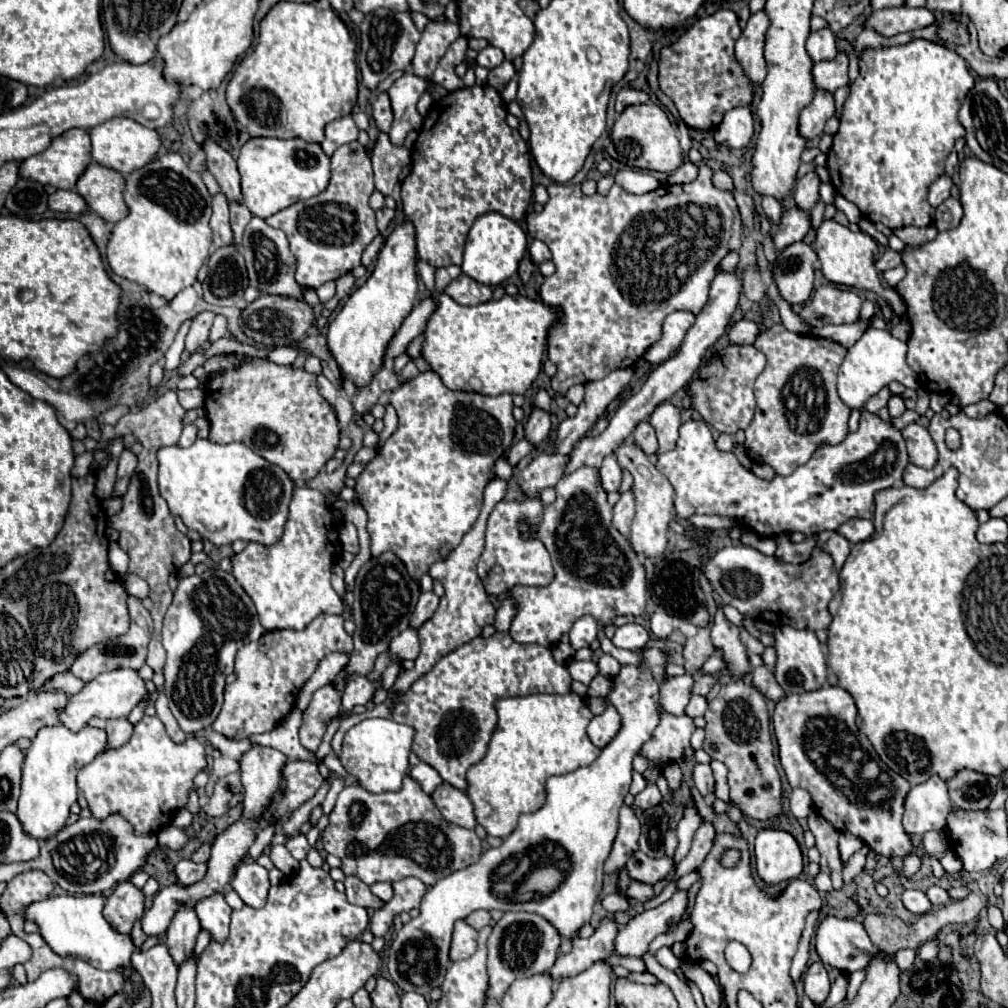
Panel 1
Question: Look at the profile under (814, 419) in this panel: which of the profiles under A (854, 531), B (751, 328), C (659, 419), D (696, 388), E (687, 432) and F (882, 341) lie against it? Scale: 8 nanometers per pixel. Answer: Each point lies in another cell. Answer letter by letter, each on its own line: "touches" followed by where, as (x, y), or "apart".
A: apart
B: touches (756, 335)
C: apart
D: touches (754, 382)
E: touches (812, 454)
F: touches (836, 383)

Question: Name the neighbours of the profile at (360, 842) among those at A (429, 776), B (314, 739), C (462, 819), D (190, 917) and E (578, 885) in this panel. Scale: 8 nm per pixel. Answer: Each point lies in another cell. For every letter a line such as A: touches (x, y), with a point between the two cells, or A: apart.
A: touches (419, 785)
B: apart
C: touches (444, 818)
D: apart
E: touches (458, 869)

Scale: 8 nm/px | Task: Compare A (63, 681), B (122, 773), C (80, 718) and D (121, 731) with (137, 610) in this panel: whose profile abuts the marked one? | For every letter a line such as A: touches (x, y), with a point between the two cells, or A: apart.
A: touches (76, 676)
B: apart
C: touches (111, 670)
D: apart

